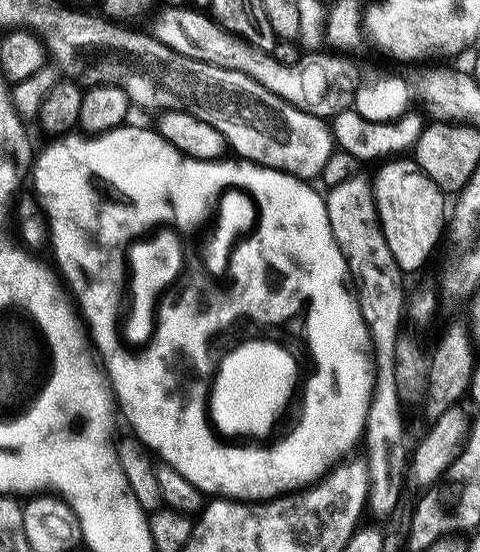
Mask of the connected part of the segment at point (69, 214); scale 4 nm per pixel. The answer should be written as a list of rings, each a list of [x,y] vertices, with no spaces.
[[[122,125],[114,131],[104,131],[101,135],[86,137],[81,133],[70,133],[54,138],[54,143],[49,143],[45,148],[38,150],[35,155],[35,162],[31,168],[31,180],[33,179],[32,190],[37,199],[40,200],[44,216],[48,219],[49,240],[53,247],[53,259],[56,270],[62,280],[67,284],[68,290],[76,300],[79,300],[79,309],[87,322],[87,329],[91,334],[91,341],[99,354],[100,362],[103,364],[106,374],[109,376],[113,386],[113,392],[117,401],[120,414],[129,422],[129,427],[134,436],[140,439],[150,452],[155,453],[156,458],[164,466],[175,469],[175,473],[183,473],[191,485],[209,497],[224,497],[227,499],[240,499],[242,501],[264,501],[276,499],[278,495],[288,495],[313,486],[318,479],[328,475],[338,463],[346,458],[345,455],[353,446],[362,442],[365,433],[365,422],[367,421],[367,409],[371,405],[373,396],[373,377],[375,364],[371,354],[373,342],[369,340],[369,330],[361,316],[361,310],[357,304],[356,294],[351,290],[351,280],[347,261],[331,233],[331,221],[327,221],[327,205],[325,195],[313,188],[312,182],[296,179],[285,171],[276,171],[270,167],[261,167],[258,163],[242,161],[237,157],[225,157],[220,161],[211,159],[186,159],[175,145],[171,145],[158,133],[156,129],[149,131],[145,127],[129,127]]]

